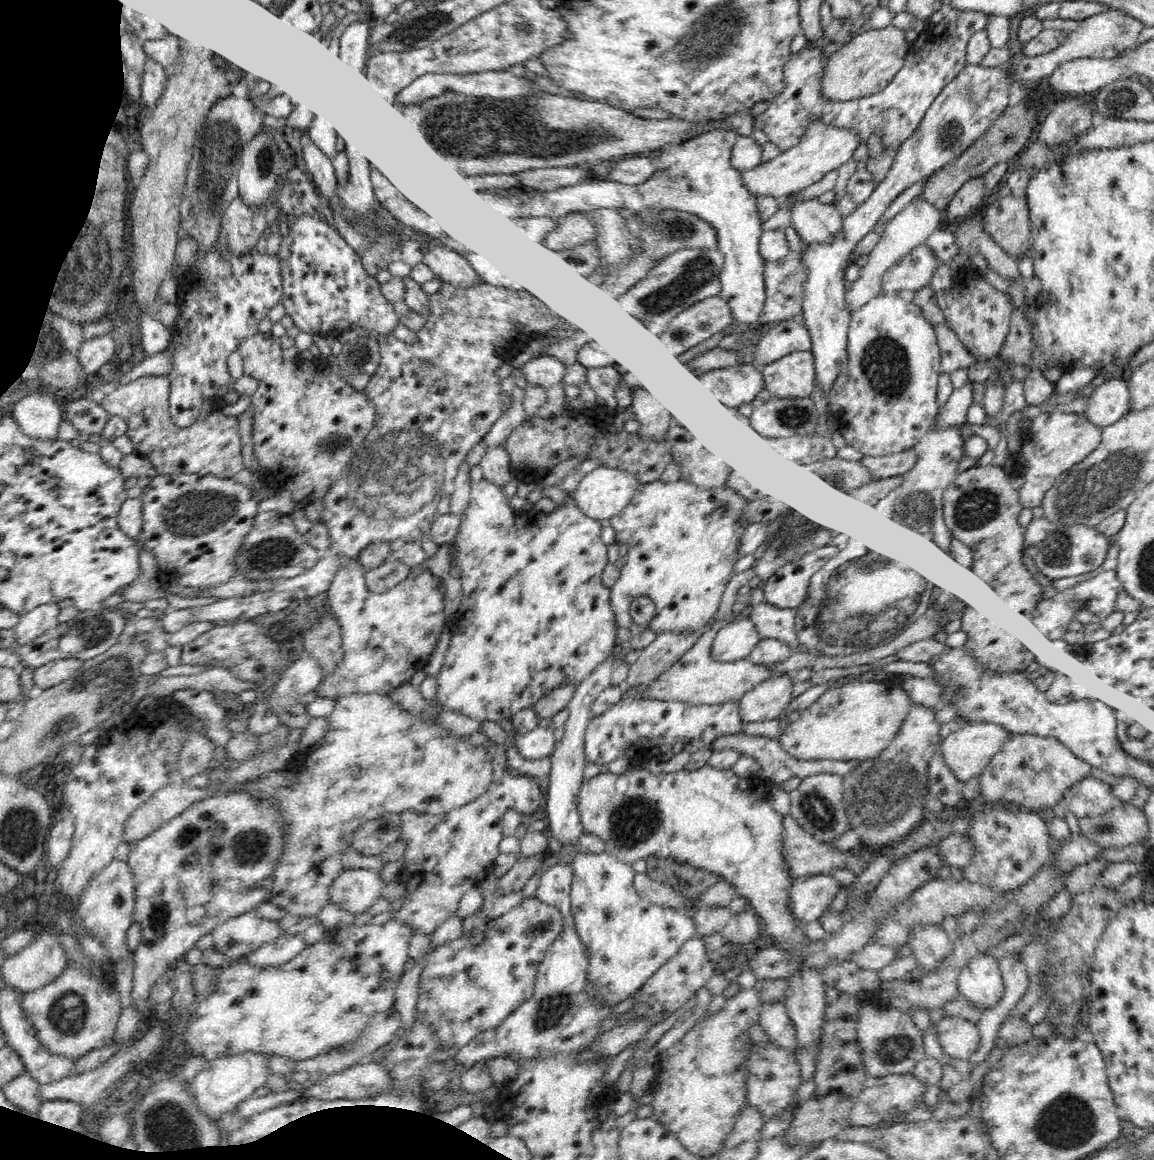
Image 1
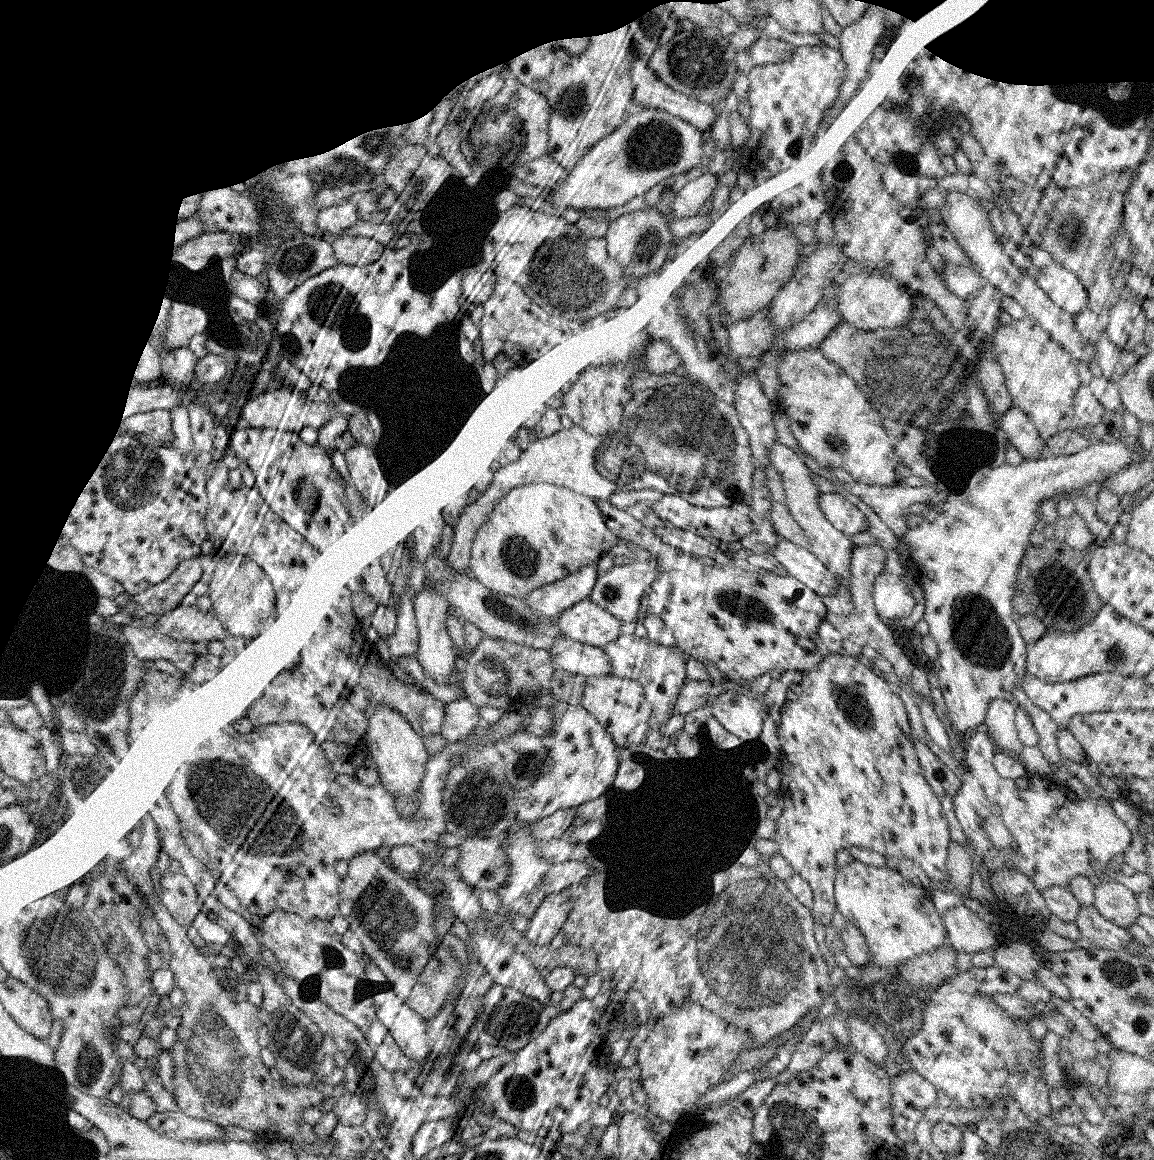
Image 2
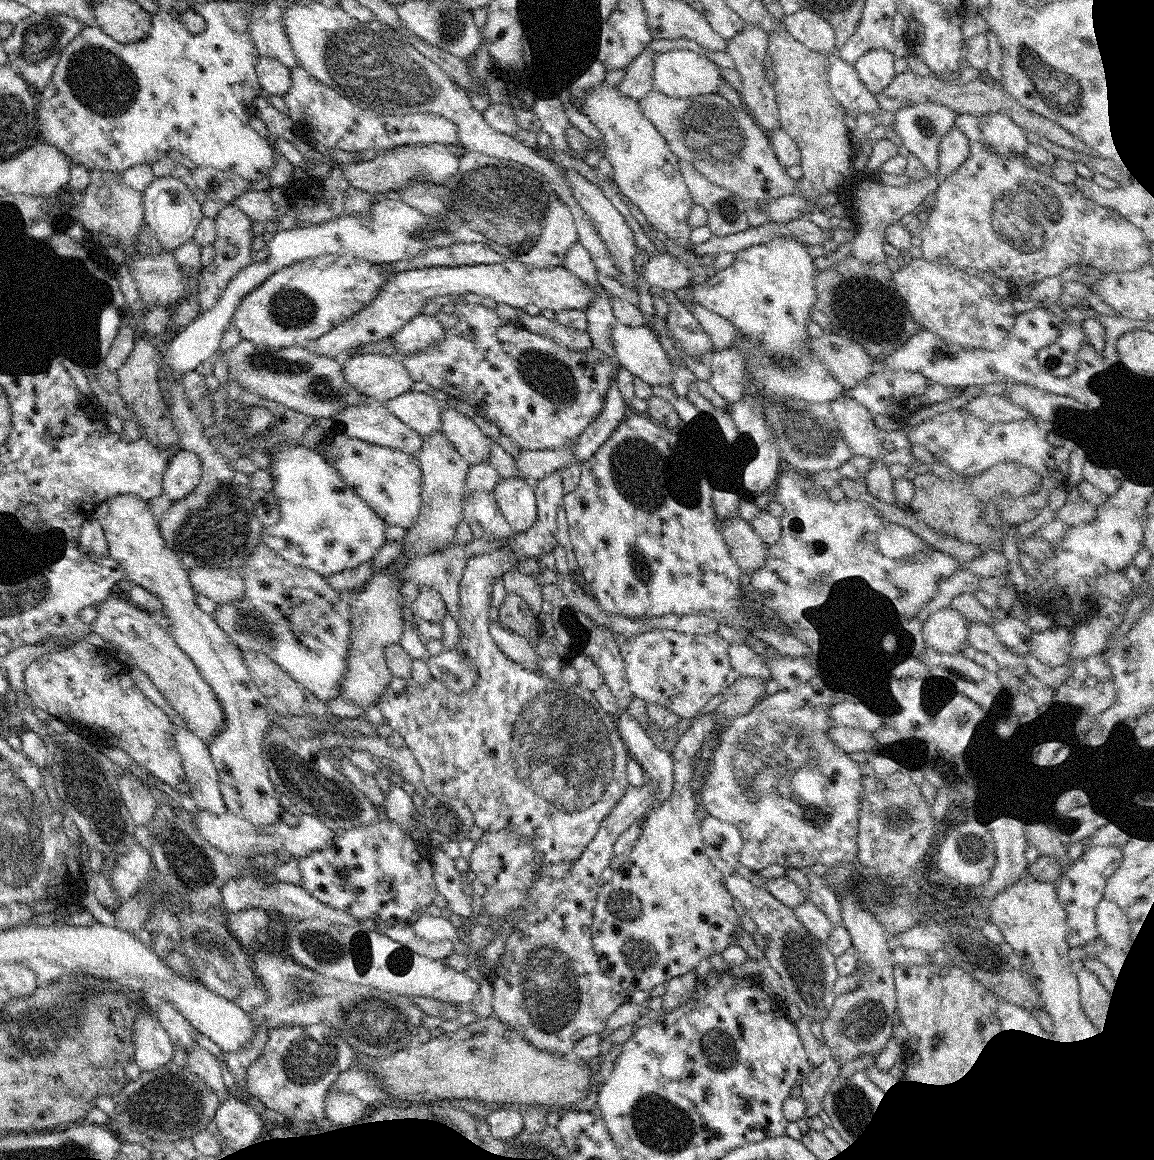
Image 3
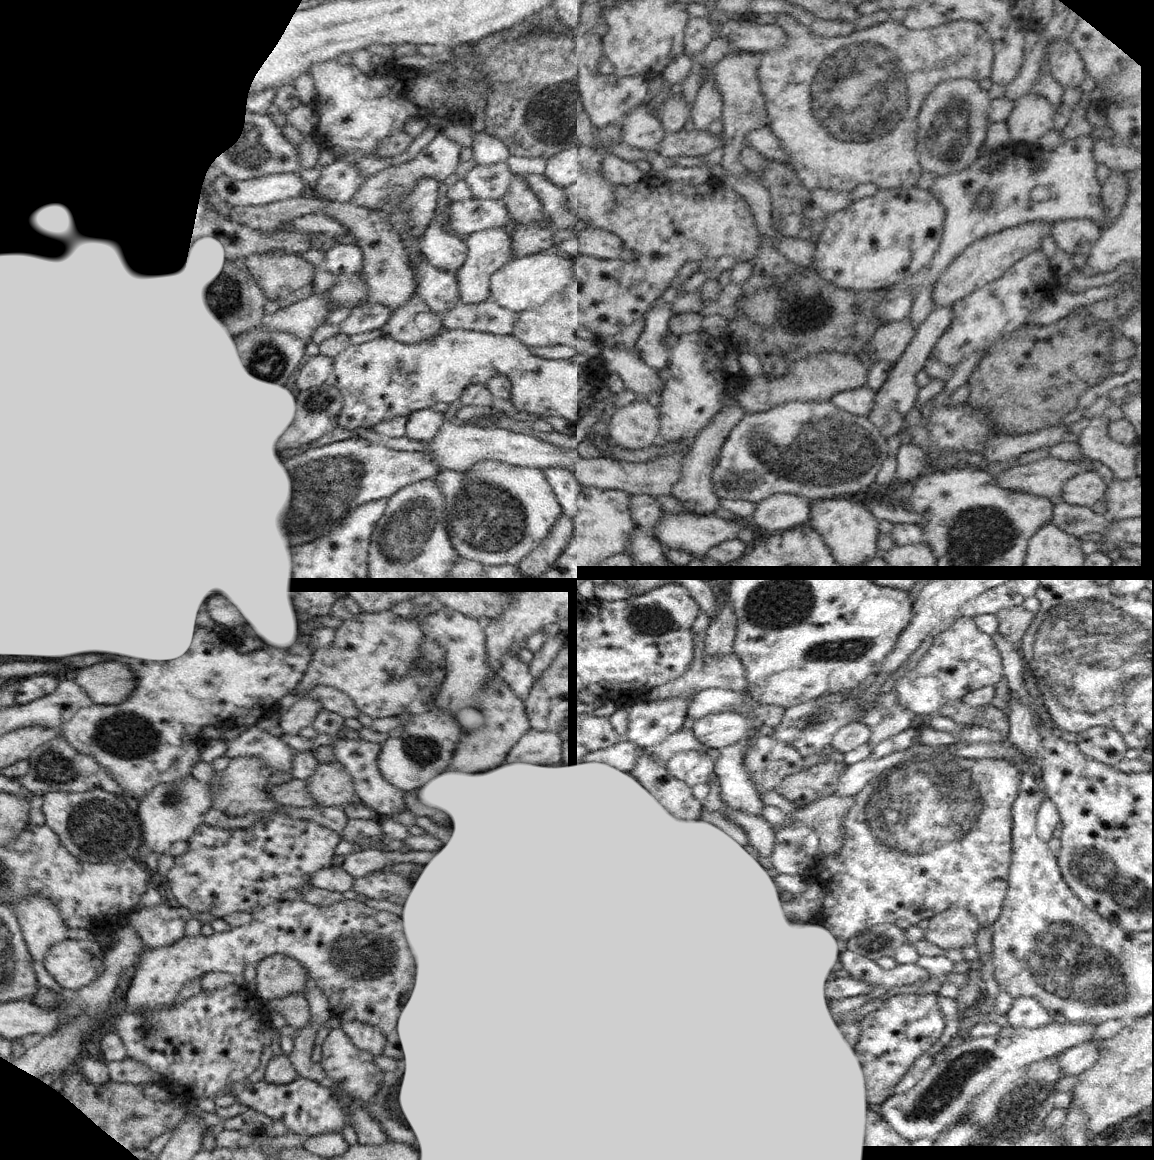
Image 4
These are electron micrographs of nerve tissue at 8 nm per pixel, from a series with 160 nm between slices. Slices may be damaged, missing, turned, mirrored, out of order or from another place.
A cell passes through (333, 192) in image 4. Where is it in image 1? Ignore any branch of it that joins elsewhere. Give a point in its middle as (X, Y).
(1118, 662)

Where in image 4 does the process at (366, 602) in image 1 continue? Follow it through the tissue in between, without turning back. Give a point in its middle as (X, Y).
(962, 659)

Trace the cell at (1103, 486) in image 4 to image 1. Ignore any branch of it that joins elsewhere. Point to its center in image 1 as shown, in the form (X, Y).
(354, 891)

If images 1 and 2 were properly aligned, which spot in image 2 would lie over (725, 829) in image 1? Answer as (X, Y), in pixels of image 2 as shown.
(973, 534)

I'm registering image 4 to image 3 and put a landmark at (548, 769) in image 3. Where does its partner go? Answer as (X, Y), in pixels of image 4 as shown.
(922, 832)

